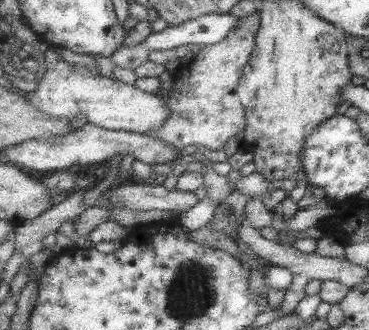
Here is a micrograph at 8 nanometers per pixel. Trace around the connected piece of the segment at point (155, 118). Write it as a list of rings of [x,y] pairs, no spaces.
[[[48,50],[45,59],[46,74],[41,76],[37,90],[30,91],[26,99],[50,116],[72,120],[78,114],[83,114],[87,123],[96,124],[100,128],[144,135],[164,125],[171,113],[164,98],[156,94],[142,92],[134,85],[101,76],[84,67],[73,67],[55,51]]]

